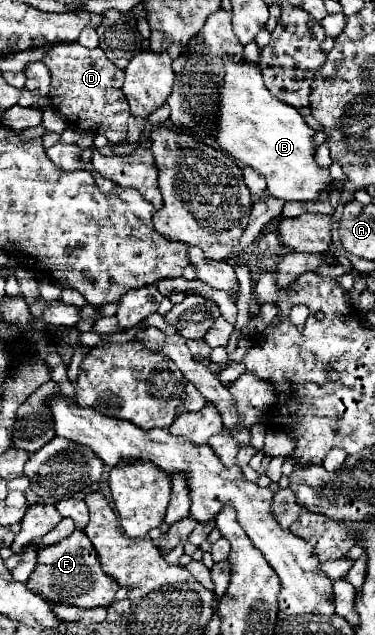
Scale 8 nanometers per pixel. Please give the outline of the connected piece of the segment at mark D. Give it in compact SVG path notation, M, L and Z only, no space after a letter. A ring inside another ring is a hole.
M57 43L49 47L49 55L45 55L45 59L41 59L49 73L51 73L51 107L61 113L71 127L83 129L83 131L91 131L93 135L101 133L109 139L109 143L117 145L123 143L127 137L127 125L130 117L129 105L123 93L121 93L121 85L123 85L123 71L119 71L113 63L109 63L109 59L105 57L105 51L97 49L85 49L79 43Z

